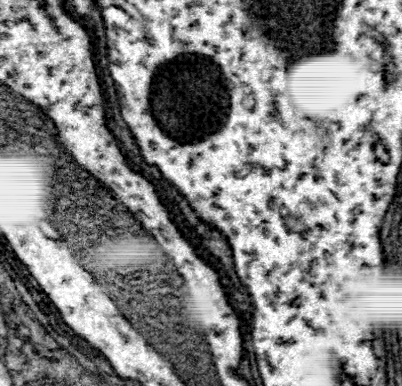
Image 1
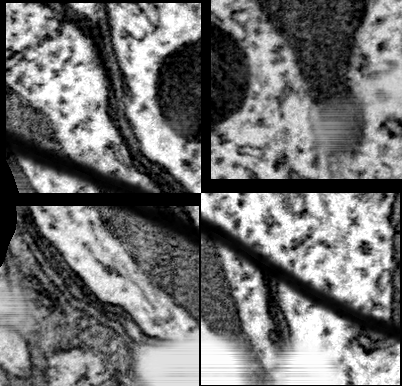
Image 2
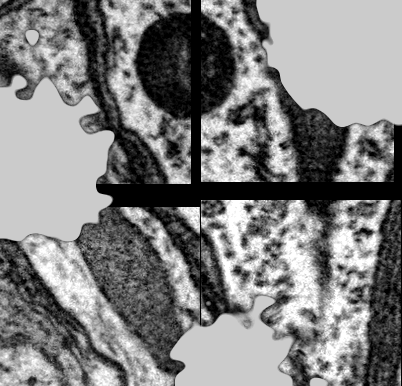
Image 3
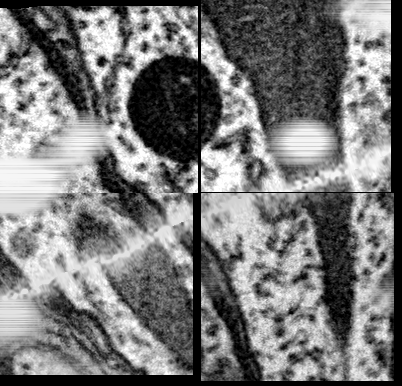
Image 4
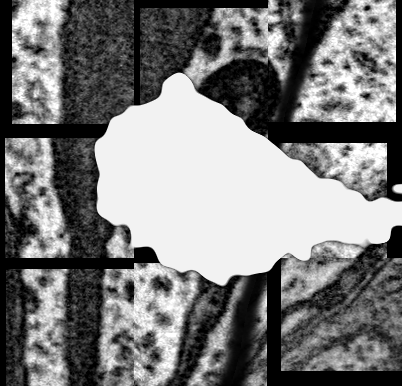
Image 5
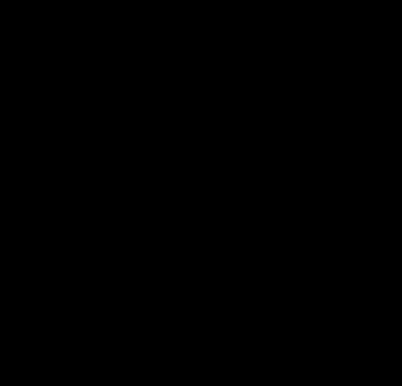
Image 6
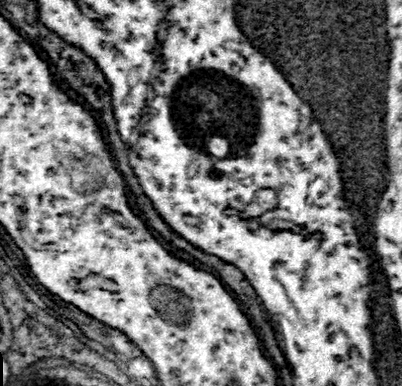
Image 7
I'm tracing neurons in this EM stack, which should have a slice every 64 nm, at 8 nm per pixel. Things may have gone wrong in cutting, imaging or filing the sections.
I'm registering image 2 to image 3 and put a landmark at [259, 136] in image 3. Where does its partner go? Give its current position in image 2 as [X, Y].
[283, 141]

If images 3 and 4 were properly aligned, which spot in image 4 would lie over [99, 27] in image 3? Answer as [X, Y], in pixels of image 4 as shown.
[89, 79]

